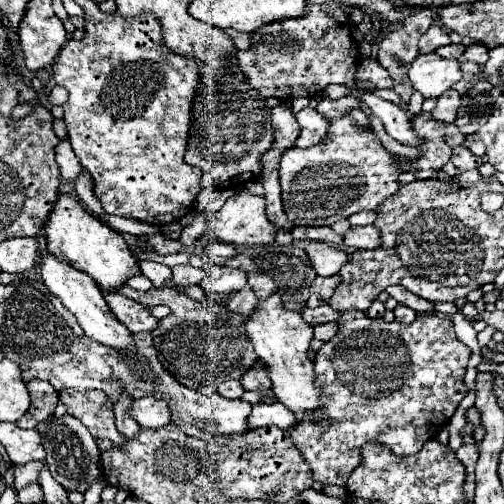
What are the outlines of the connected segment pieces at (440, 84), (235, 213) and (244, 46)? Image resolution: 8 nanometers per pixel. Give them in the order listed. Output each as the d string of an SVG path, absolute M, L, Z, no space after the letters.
M436 52L420 54L410 68L412 86L424 98L438 98L450 90L458 80L462 80L462 70L458 60L448 60Z
M238 192L214 214L212 228L222 242L236 246L272 244L276 226L266 218L266 204L262 196Z
M228 30L230 38L234 40L234 46L238 50L248 50L252 46L252 36L250 34L242 34L242 32L234 32L234 30Z

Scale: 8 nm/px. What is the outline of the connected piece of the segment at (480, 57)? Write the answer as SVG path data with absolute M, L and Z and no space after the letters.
M470 44L466 52L460 56L460 62L468 62L468 60L482 66L488 60L488 48L484 44Z

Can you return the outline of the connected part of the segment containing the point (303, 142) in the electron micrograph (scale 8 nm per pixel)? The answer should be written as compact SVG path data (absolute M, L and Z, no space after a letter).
M304 108L296 114L296 120L300 124L300 136L294 146L298 148L310 148L320 144L320 140L328 132L328 122L314 110L314 108Z

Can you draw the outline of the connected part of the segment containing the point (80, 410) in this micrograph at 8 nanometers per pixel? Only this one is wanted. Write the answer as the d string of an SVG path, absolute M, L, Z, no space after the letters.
M66 388L60 392L60 402L68 408L70 416L78 418L90 430L96 440L108 438L114 448L122 448L126 444L126 436L122 436L114 424L112 402L102 390L78 392Z

